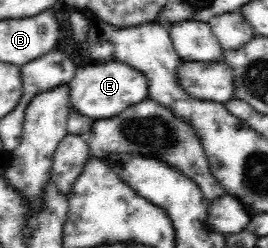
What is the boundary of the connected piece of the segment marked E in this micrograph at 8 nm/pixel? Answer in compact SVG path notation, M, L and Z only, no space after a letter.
M94 61L77 68L70 83L70 103L78 114L92 120L105 119L118 115L130 105L149 98L148 79L142 71L122 61Z

